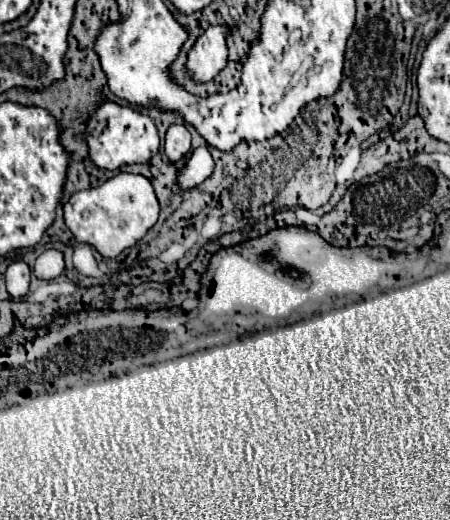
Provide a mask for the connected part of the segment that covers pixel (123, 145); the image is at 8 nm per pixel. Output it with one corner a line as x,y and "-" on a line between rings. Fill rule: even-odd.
104,102
88,120
86,142
90,146
90,158
98,168
118,170
120,166
148,162
160,146
156,126
150,116
138,110
118,106
114,102

